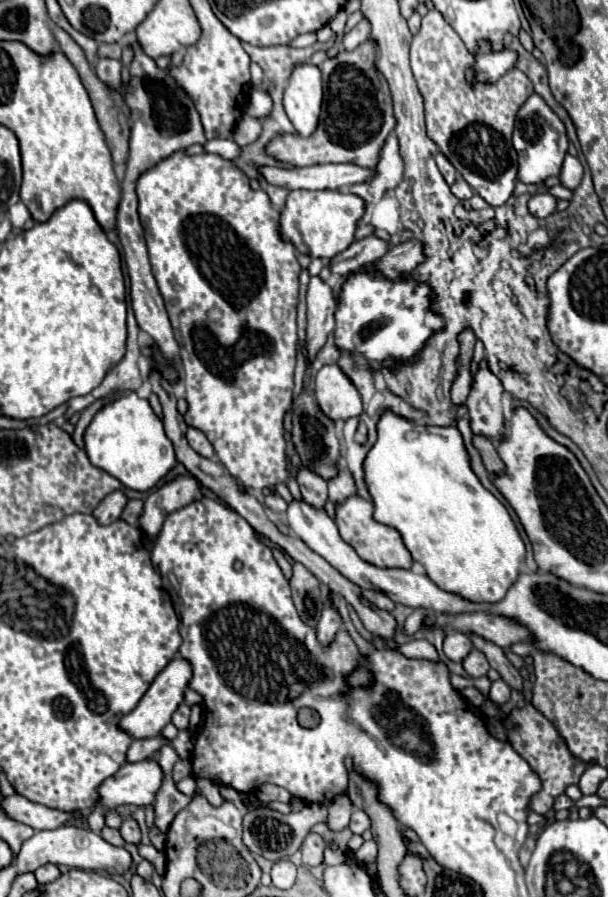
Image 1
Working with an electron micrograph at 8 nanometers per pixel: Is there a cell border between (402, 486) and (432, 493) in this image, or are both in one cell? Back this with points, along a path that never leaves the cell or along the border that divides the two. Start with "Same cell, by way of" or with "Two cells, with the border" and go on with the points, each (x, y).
Same cell, by way of (417, 493)

